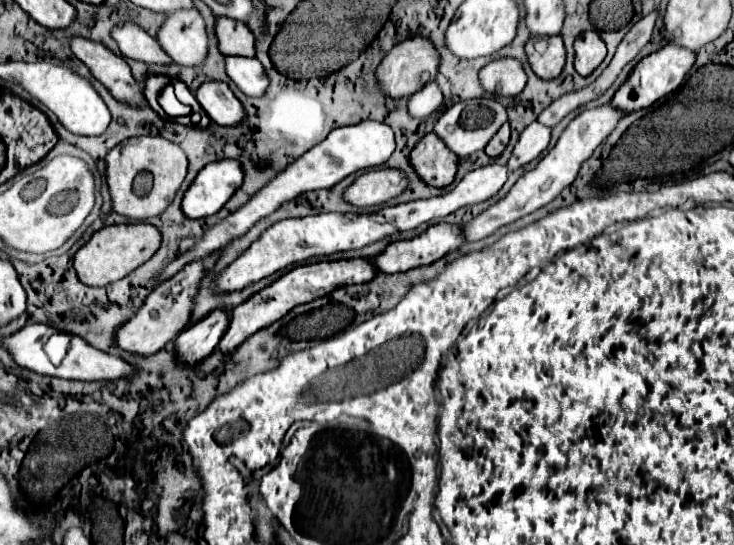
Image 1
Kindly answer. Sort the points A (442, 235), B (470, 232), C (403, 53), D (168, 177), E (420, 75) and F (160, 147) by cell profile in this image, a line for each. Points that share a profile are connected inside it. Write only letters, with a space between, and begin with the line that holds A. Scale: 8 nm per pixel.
A
B
C E
D F

